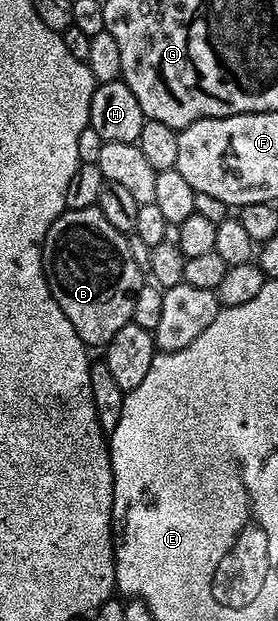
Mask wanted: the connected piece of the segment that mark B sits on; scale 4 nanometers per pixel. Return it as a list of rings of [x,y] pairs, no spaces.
[[[97,206],[64,210],[47,231],[43,244],[43,273],[47,275],[47,285],[57,306],[61,306],[65,318],[73,322],[73,330],[77,330],[77,334],[88,346],[106,346],[117,334],[117,330],[121,330],[121,326],[132,323],[133,302],[145,283],[145,272],[133,260],[127,239],[124,233],[118,232],[103,217]]]

